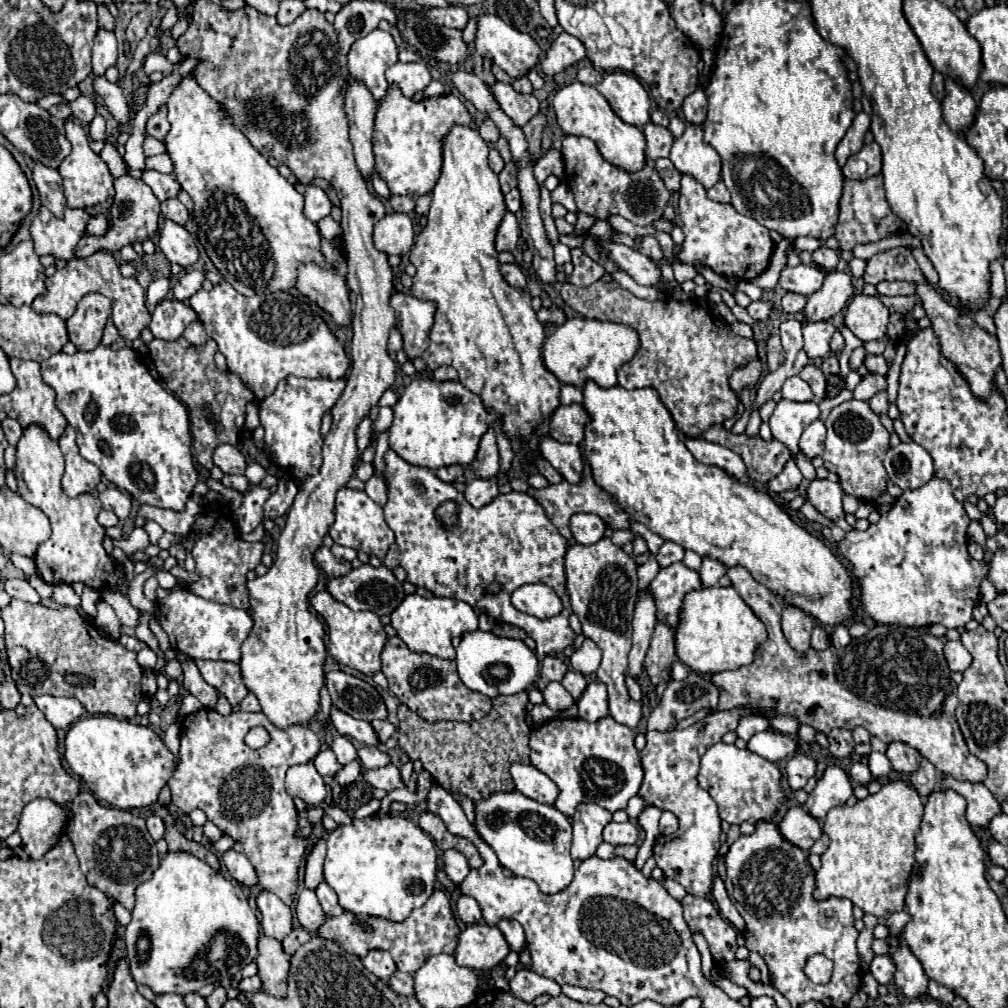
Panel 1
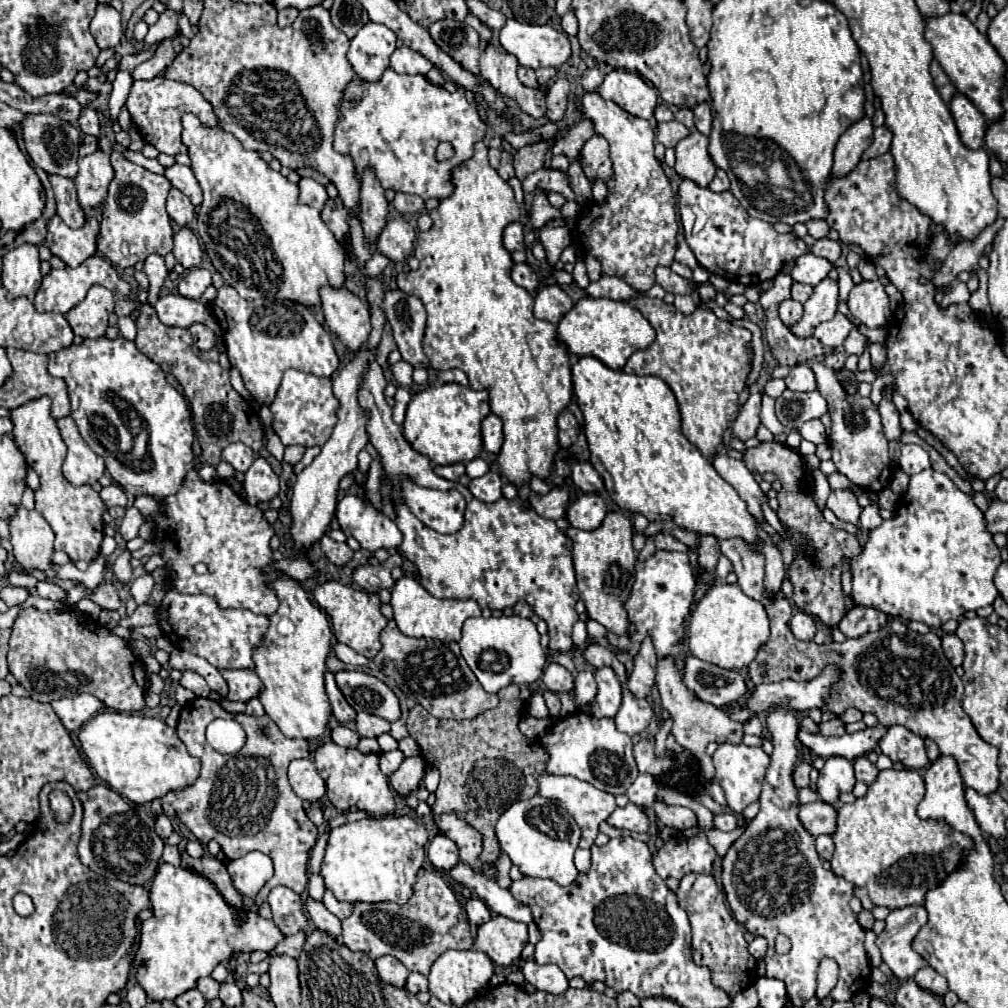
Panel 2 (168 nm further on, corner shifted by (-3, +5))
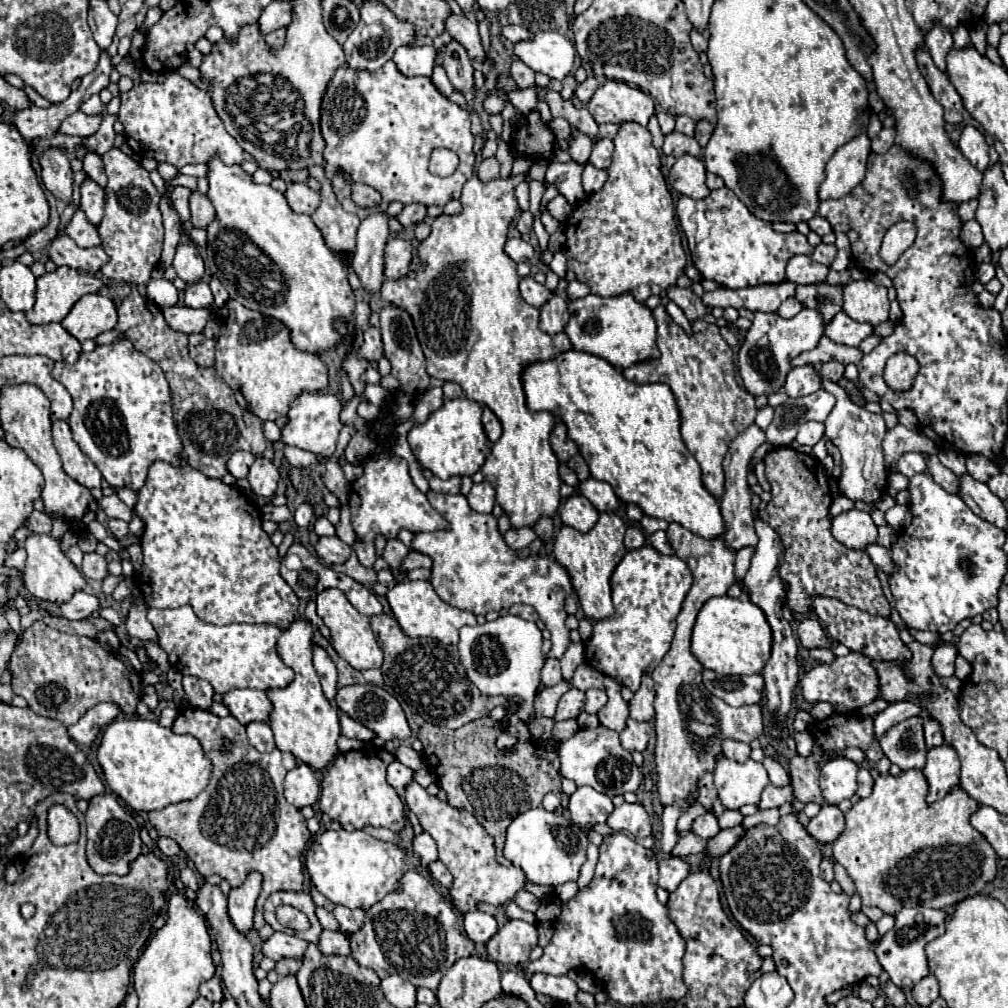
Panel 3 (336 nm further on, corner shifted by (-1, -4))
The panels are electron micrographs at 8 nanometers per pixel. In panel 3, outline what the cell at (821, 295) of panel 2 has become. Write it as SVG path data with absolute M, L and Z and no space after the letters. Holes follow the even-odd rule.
M801 309L801 313L797 313L791 319L783 319L779 317L779 313L763 313L757 311L755 319L753 319L745 341L739 349L737 355L737 367L739 367L739 377L743 381L743 387L749 395L757 397L757 395L773 395L783 391L785 385L785 377L791 369L791 361L793 357L815 349L817 341L823 335L823 319L819 315L819 311L815 309Z

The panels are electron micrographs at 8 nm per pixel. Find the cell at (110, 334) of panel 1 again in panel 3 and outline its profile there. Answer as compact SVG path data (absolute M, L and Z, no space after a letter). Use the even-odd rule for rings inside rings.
M133 291L129 297L125 297L117 311L117 325L111 331L100 334L95 341L98 345L109 345L125 337L135 345L137 351L161 365L173 397L175 427L183 443L183 451L179 453L181 459L203 471L207 477L221 479L227 475L225 465L235 451L247 449L253 455L261 455L265 451L267 439L263 435L263 421L255 415L251 419L249 413L241 409L241 405L233 399L233 389L217 375L215 369L201 369L189 357L187 333L169 329L161 309L139 291Z

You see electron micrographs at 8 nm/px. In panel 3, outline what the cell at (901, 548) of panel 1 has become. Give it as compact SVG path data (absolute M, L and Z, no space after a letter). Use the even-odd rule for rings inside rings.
M919 473L911 477L911 511L913 523L897 537L891 545L891 557L899 565L899 573L889 577L889 587L895 597L895 607L907 623L907 627L921 631L945 633L951 631L959 621L981 615L983 611L995 607L999 603L999 587L1003 583L1003 575L1007 573L1007 555L1003 553L1003 529L997 529L993 523L977 517L959 495L947 493L939 487L931 475Z

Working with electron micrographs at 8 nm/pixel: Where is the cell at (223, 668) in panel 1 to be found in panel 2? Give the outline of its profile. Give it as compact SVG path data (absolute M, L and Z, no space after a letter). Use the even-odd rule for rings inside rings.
M241 668L241 670L221 670L221 676L229 684L229 694L227 700L241 700L247 702L249 698L257 696L259 690L263 688L259 676L251 668Z

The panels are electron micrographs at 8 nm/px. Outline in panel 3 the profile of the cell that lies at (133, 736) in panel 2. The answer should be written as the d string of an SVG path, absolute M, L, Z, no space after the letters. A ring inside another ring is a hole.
M117 717L103 731L97 751L109 787L135 811L155 811L197 797L209 783L213 765L193 735L177 735L157 721Z

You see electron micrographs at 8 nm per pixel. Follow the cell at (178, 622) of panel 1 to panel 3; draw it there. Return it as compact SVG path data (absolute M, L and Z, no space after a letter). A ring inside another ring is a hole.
M191 607L179 609L147 609L147 619L153 623L159 645L169 655L171 667L183 675L205 679L213 691L225 695L229 689L283 689L293 681L293 669L289 669L277 653L277 637L283 633L277 625L211 625L203 623Z

